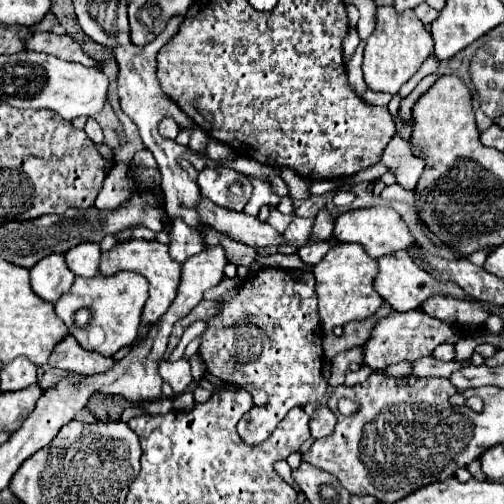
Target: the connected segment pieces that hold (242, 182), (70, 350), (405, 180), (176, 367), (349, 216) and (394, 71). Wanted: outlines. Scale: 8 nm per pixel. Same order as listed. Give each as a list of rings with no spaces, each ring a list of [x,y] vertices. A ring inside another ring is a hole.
[[[220,167],[218,175],[198,175],[196,183],[204,197],[226,209],[242,211],[252,195],[248,177],[226,167]]]
[[[72,335],[64,339],[64,343],[58,343],[56,351],[50,357],[50,365],[62,371],[72,371],[80,375],[92,375],[92,373],[104,373],[110,371],[110,367],[116,363],[112,357],[104,357],[100,353],[84,349]]]
[[[398,111],[394,139],[384,149],[384,153],[380,157],[380,163],[384,163],[388,167],[388,171],[392,171],[396,175],[396,183],[398,185],[402,185],[406,191],[414,191],[416,183],[420,181],[420,175],[424,171],[424,159],[414,155],[412,137],[404,139],[398,133],[404,125],[406,125],[406,121],[404,121],[402,113]]]
[[[178,359],[174,363],[160,363],[160,377],[170,383],[176,395],[184,393],[186,387],[192,383],[192,373],[190,373],[190,363],[186,359]]]
[[[368,207],[368,209],[354,209],[354,211],[340,213],[334,219],[334,239],[338,243],[358,243],[374,259],[388,255],[396,249],[408,249],[412,243],[416,243],[414,237],[410,235],[406,223],[390,207]]]
[[[382,5],[376,9],[376,29],[366,41],[364,47],[364,81],[372,91],[386,91],[386,93],[398,93],[400,87],[420,69],[420,65],[428,59],[432,53],[434,41],[432,35],[424,29],[420,19],[416,19],[416,13],[412,9],[398,15],[398,11],[392,5]]]

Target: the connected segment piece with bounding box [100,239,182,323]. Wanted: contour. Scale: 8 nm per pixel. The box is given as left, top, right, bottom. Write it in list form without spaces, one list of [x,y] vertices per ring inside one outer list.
[[[130,239],[130,241],[118,243],[110,251],[102,253],[102,261],[100,261],[100,273],[102,275],[114,275],[114,273],[124,271],[124,269],[142,273],[148,279],[150,297],[148,297],[148,301],[144,305],[142,321],[144,323],[158,323],[164,317],[164,313],[168,311],[168,307],[172,305],[172,299],[176,295],[176,287],[180,287],[182,265],[170,259],[168,245],[158,243],[158,241],[146,241],[146,239]]]

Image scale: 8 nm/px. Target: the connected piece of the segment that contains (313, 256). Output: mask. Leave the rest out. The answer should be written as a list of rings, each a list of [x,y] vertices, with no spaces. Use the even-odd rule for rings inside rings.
[[[318,241],[316,243],[306,243],[298,249],[298,255],[304,263],[316,265],[330,251],[330,247],[332,247],[332,243],[318,243]]]

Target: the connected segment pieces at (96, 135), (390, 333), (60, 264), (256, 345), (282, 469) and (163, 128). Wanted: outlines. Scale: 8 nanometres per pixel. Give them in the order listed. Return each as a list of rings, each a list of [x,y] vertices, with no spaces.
[[[88,119],[88,121],[86,121],[84,131],[86,131],[86,135],[88,135],[88,137],[90,137],[94,143],[102,143],[102,141],[104,141],[102,127],[98,125],[98,121],[96,121],[96,119]]]
[[[408,311],[408,313],[392,313],[388,319],[376,323],[370,341],[364,345],[364,363],[370,369],[384,369],[388,365],[400,361],[416,361],[420,357],[428,357],[438,345],[442,343],[456,343],[460,333],[456,327],[448,327],[448,323],[440,319],[430,319],[422,311]]]
[[[48,255],[30,269],[30,285],[44,301],[56,303],[74,283],[72,271],[64,263],[64,255]]]
[[[258,267],[248,277],[232,301],[220,303],[220,313],[206,321],[206,331],[200,337],[200,357],[206,363],[208,373],[222,381],[236,383],[242,389],[254,391],[264,389],[268,395],[266,405],[254,405],[246,417],[238,423],[238,433],[246,443],[260,443],[276,429],[276,425],[294,407],[306,407],[308,403],[318,405],[328,395],[328,381],[322,375],[324,351],[320,345],[320,323],[314,293],[314,275],[302,273],[294,277],[288,269],[280,267]]]
[[[286,460],[276,462],[274,468],[276,469],[276,472],[284,479],[284,481],[286,481],[286,483],[288,483],[297,492],[300,491],[299,486],[292,478],[292,470]]]
[[[164,117],[164,119],[160,121],[160,127],[158,127],[158,131],[160,131],[164,137],[168,137],[168,139],[174,139],[174,137],[178,135],[180,127],[178,127],[178,123],[176,123],[172,117]]]

